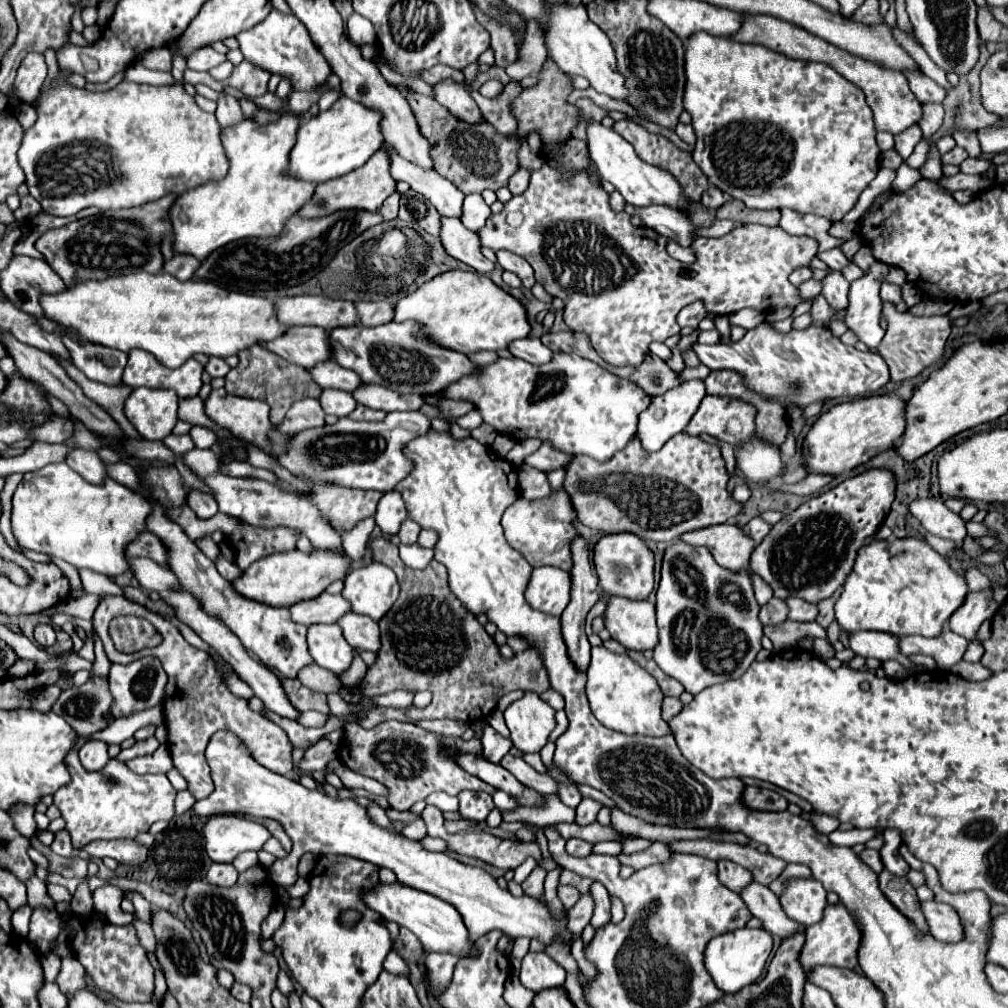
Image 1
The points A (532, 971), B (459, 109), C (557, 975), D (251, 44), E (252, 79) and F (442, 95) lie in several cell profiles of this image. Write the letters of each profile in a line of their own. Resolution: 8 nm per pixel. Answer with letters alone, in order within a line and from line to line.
A C
B F
D
E

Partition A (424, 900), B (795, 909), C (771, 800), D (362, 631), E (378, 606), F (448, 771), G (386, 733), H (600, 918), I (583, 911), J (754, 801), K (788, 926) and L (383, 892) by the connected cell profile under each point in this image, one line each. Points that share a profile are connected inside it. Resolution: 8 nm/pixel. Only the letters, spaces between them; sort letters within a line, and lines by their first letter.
A L
B
C J
D
E
F G
H
I
K

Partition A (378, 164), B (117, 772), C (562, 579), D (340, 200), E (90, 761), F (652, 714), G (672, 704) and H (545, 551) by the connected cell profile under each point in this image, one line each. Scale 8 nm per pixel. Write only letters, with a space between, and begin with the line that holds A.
A D
B
C
E
F
G
H

